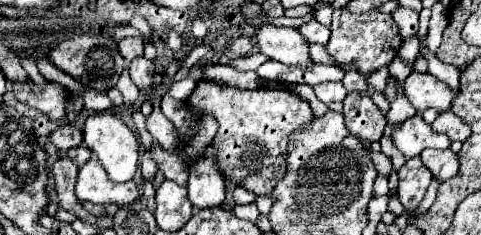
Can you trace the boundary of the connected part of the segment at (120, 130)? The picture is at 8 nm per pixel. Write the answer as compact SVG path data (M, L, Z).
M91 114L83 126L83 142L99 158L99 162L107 170L107 176L113 182L129 182L135 176L137 158L139 158L139 142L137 142L135 132L119 116Z

